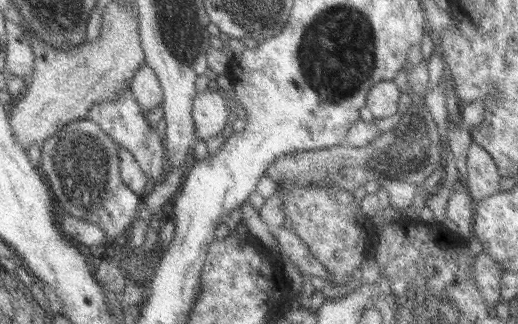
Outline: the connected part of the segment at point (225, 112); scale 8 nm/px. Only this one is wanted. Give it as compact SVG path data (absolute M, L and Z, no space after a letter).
M208 88L203 93L196 93L191 114L194 130L201 141L206 142L221 133L225 126L230 124L229 110L235 110L236 107L232 95L227 91L210 91Z

